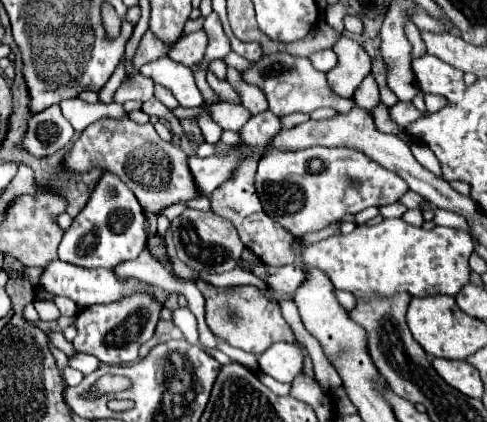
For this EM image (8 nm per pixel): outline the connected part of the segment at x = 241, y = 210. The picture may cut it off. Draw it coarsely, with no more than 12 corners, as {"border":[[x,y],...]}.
{"border":[[248,158],[210,196],[265,265],[296,262],[294,236],[276,226],[254,188]]}

